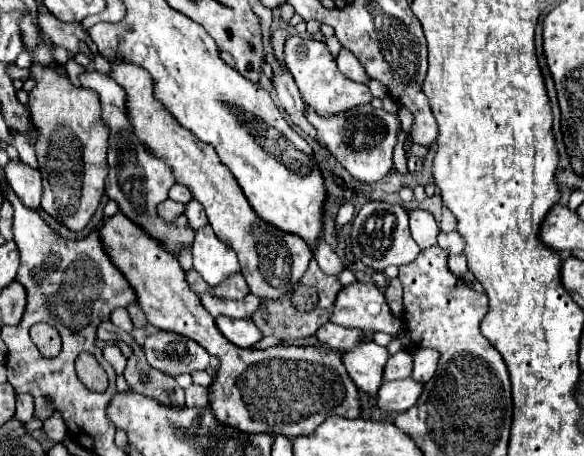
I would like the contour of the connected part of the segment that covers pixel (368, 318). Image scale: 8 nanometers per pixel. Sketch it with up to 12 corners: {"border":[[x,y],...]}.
{"border":[[352,282],[336,296],[330,322],[398,334],[384,294]]}

